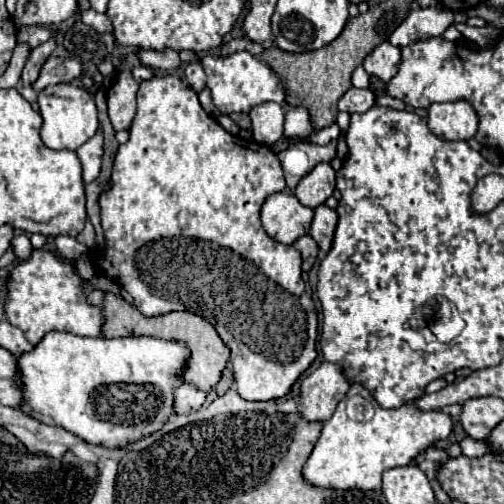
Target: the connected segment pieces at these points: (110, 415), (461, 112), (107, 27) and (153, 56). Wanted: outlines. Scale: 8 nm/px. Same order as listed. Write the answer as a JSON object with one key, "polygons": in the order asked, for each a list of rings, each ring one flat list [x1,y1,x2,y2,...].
{"polygons":[[[49,332,29,354,19,356,19,372,23,378,25,406,51,416,57,426,73,432,81,440,105,448,125,448,161,430,175,414,173,392,181,384,181,374,189,360,189,348,179,340,163,340,153,336,127,338,85,338,69,332]],[[467,100,431,104,427,124,433,134,445,140,469,140,477,132,477,114]],[[85,12,85,24,93,26,97,32,109,32,109,34,113,34,113,24,111,24,111,20,109,20,107,14]],[[137,50,137,58,143,66,155,68,155,70,175,70,181,62,179,62,179,54,175,50]]]}

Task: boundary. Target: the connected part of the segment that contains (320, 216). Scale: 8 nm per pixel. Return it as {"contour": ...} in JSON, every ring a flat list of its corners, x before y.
{"contour":[[325,204,317,206,313,222,311,222,307,234,319,244,319,248,321,248,323,254,329,252,329,246,333,242,333,230,335,230,335,226,337,226,337,212,331,210]]}

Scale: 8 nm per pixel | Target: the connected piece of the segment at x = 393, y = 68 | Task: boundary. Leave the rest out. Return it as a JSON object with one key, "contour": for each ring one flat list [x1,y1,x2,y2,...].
{"contour":[[389,42,379,44,373,48,373,52,363,60,363,68,367,74,381,78,383,82,389,82,397,74,397,66,401,62,401,50,391,46]]}

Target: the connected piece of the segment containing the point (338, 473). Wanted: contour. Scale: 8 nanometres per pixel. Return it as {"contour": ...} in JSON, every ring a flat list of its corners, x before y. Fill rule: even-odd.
{"contour":[[353,382,345,398,339,402,331,420,323,424,321,438,317,440,307,464,303,466,303,474,307,482,323,488,361,488,375,490,381,486,383,470,405,466,413,462,419,454,423,454,433,442,445,440,453,430,453,420,449,414,435,410,421,410,415,404,405,404,397,410,381,408,365,386],[349,396,363,396,375,406,375,416,369,422,349,420,345,414,345,402]]}

